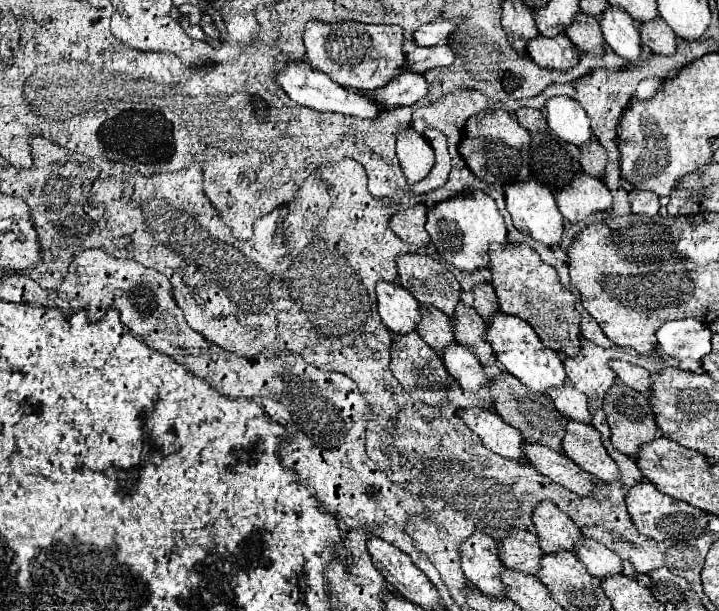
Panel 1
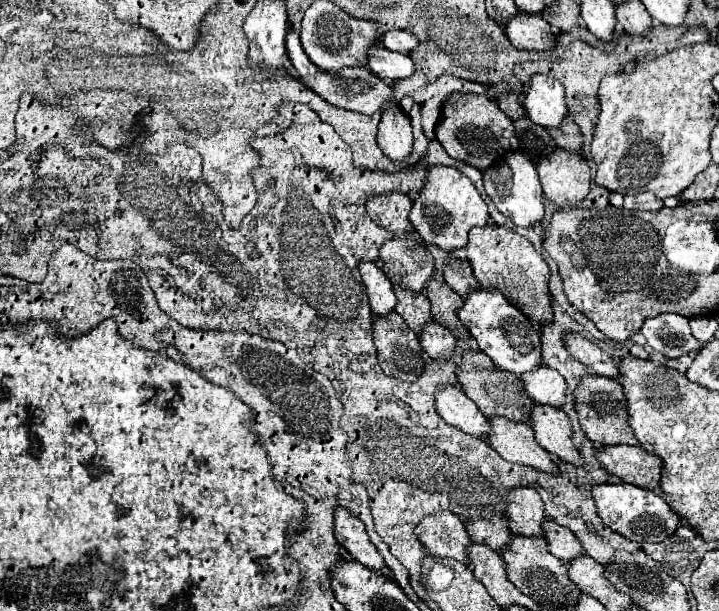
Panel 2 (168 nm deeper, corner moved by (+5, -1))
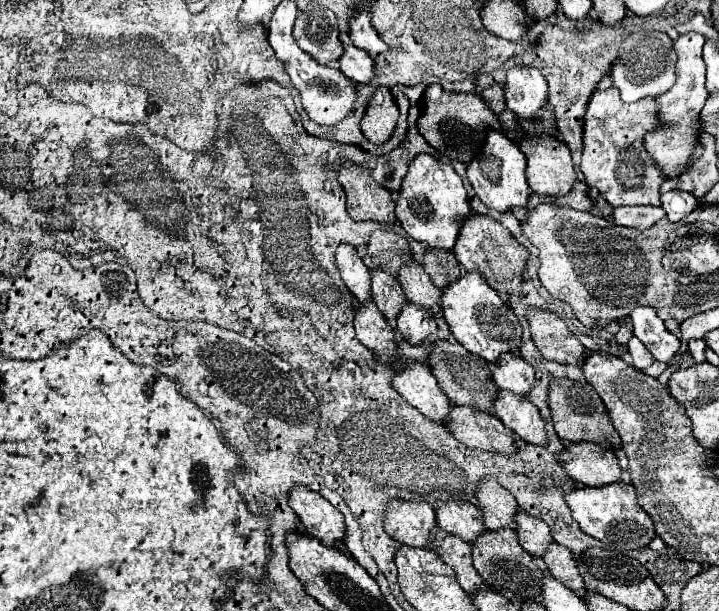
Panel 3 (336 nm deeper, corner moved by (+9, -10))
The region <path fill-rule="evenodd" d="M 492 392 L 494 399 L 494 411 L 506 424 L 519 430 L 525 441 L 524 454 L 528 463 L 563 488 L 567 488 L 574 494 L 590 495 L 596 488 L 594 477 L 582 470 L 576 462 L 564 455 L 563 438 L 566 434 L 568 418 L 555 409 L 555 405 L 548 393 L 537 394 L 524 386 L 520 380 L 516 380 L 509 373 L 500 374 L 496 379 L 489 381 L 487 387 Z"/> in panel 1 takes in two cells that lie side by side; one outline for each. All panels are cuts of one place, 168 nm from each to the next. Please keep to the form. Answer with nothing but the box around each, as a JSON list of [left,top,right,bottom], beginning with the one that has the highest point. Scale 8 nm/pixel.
[[487,373,568,454],[524,441,596,497]]

